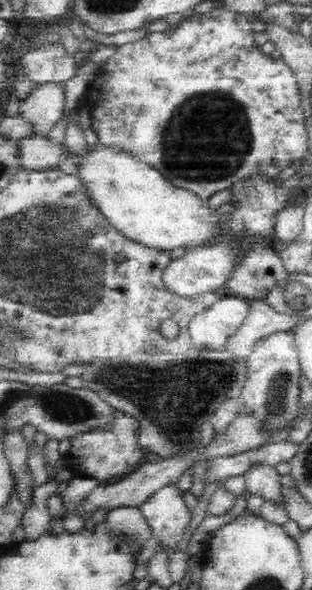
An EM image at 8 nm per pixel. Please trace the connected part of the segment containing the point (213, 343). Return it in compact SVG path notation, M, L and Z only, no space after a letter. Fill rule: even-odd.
M225 292L217 303L208 307L205 311L196 313L187 323L191 347L204 351L221 350L226 344L227 338L231 337L243 323L247 310L248 305L243 297Z

